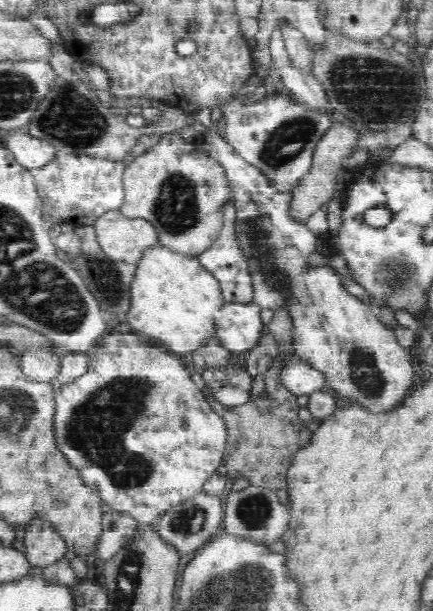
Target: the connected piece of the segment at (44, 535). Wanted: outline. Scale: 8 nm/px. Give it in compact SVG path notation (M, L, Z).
M39 522L32 523L26 528L23 546L30 568L47 568L63 560L68 550L62 536Z

